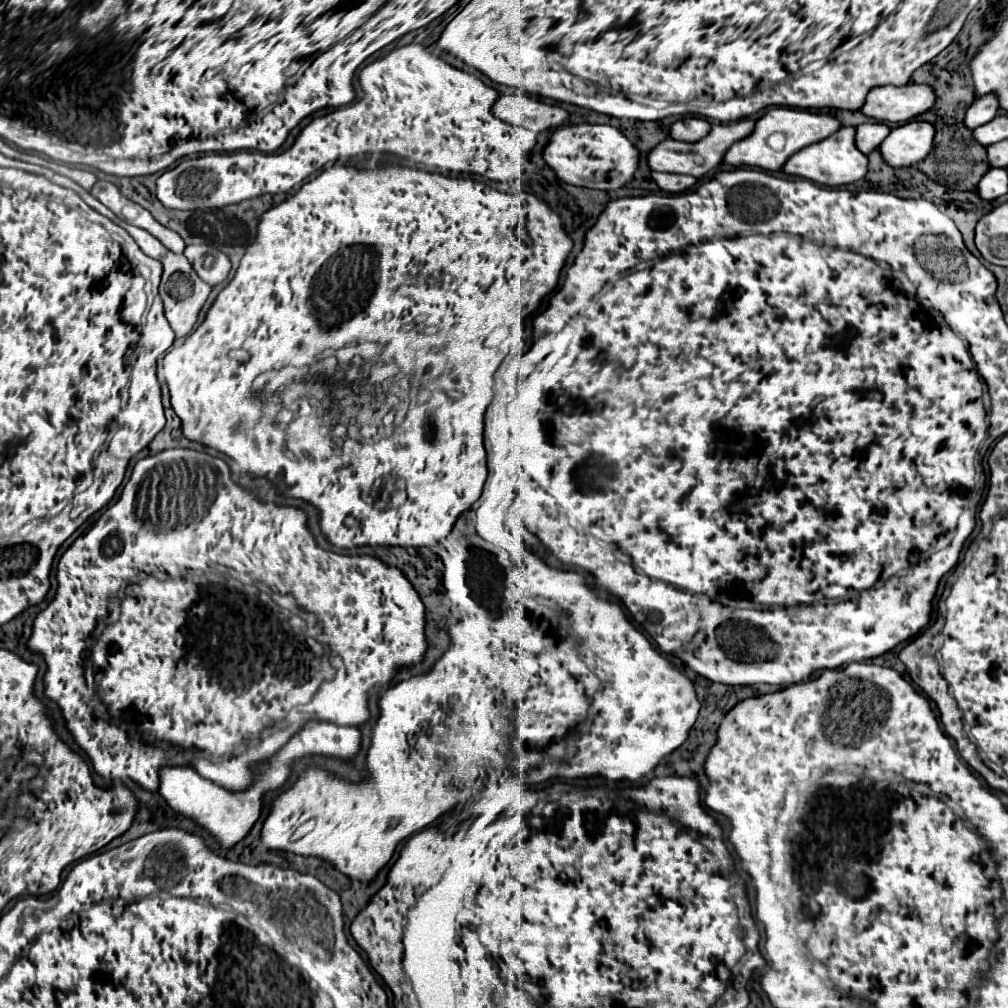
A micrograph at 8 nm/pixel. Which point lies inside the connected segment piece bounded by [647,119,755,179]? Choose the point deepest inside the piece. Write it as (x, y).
(671, 156)

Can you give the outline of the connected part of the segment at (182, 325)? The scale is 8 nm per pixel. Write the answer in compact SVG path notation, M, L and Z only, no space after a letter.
M77 185L77 193L81 195L81 199L83 199L89 207L93 207L93 209L99 211L101 215L109 217L113 223L117 223L119 227L123 227L123 229L135 239L135 243L139 245L139 249L141 249L145 255L149 255L149 257L153 257L153 259L157 259L157 261L163 263L163 277L161 277L161 285L159 285L159 295L161 295L161 299L163 299L163 303L165 303L165 317L167 317L167 321L171 323L171 327L173 327L173 331L175 331L177 337L187 337L187 335L191 333L195 321L197 321L197 315L199 315L205 299L207 299L209 293L211 293L211 287L209 287L201 277L197 277L195 269L191 267L191 263L187 261L185 255L171 253L171 251L169 251L167 247L163 247L163 243L157 241L151 233L147 233L147 231L143 231L143 229L139 229L139 227L133 227L133 225L125 223L123 219L119 219L117 215L113 215L113 211L109 211L101 201L97 201L89 191L83 191L79 185Z

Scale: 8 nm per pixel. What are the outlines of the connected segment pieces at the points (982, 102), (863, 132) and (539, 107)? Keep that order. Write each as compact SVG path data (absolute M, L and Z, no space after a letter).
M985 95L981 99L975 99L973 105L967 109L963 125L967 125L967 129L977 129L979 125L985 125L987 121L991 121L997 115L999 107L997 107L997 99L995 95Z
M865 123L855 131L855 147L869 155L873 149L881 145L881 141L889 135L889 127L885 123Z
M523 93L501 95L493 105L493 115L515 127L531 131L553 129L553 105L545 105Z

